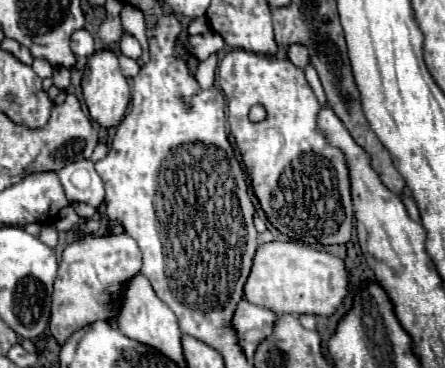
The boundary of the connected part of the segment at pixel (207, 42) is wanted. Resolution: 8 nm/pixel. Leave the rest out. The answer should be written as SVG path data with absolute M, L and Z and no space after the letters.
M206 32L202 36L190 36L188 38L188 44L192 48L192 54L198 58L198 60L206 60L210 54L222 50L224 42L222 42L222 36L216 34L216 32Z

